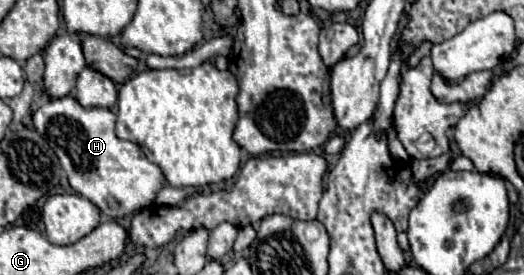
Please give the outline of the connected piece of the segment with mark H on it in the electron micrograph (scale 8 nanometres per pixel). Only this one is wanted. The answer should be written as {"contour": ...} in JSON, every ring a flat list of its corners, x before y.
{"contour":[[73,96,47,100,35,114,33,124,61,160,71,188,91,200,109,218,125,218,155,204,161,188,167,186,163,170,149,162,143,150,115,134,115,114,107,108,83,110]]}

